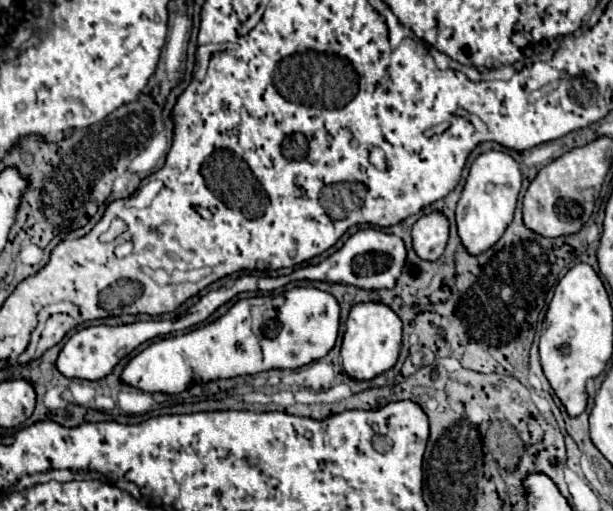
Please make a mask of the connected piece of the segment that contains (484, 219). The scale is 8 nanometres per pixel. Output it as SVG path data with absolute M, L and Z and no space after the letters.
M490 150L490 152L480 154L474 160L470 174L466 178L466 184L464 184L462 196L456 206L458 236L466 252L470 252L470 256L478 256L486 252L486 248L492 248L500 240L502 232L506 230L506 226L510 224L514 216L520 184L522 184L520 168L516 160L508 156L506 152Z

